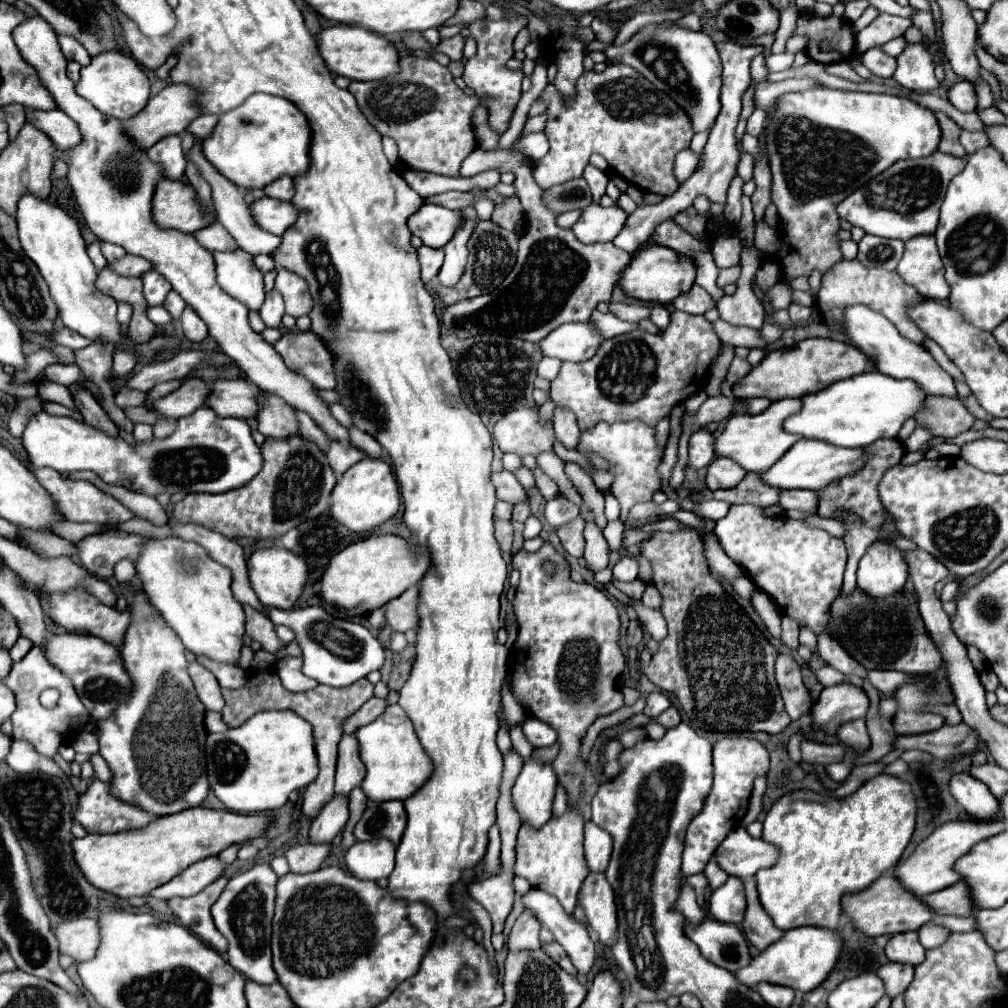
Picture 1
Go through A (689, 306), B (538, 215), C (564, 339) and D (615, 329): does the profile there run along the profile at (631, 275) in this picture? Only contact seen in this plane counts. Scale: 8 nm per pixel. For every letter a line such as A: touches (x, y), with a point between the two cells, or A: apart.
A: touches (683, 292)
B: touches (623, 268)
C: apart
D: apart

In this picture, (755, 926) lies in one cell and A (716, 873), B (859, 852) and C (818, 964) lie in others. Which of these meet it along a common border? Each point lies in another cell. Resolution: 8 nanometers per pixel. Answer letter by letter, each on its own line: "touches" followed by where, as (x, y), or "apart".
A: apart
B: touches (763, 907)
C: touches (773, 942)

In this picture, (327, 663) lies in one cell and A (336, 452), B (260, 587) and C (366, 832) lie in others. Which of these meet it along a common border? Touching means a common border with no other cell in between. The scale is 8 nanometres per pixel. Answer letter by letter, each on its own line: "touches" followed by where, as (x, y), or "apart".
A: apart
B: touches (280, 607)
C: apart

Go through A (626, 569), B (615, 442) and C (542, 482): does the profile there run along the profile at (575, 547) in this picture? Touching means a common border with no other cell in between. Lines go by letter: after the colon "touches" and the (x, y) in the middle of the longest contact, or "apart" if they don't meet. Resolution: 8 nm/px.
A: apart
B: apart
C: apart

